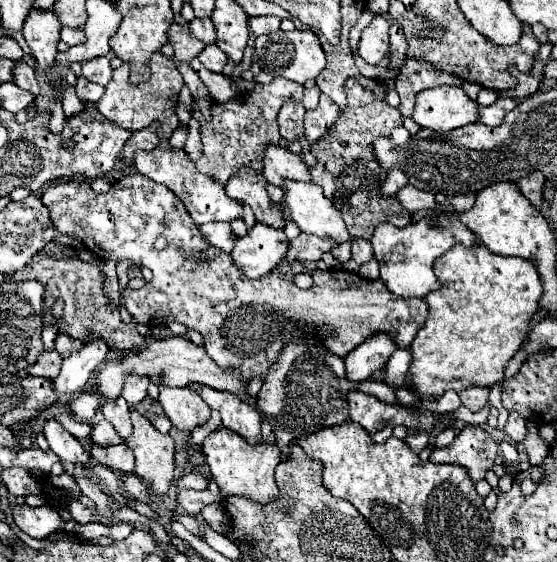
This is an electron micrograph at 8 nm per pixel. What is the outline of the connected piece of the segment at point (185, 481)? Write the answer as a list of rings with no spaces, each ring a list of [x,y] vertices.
[[[195,472],[195,474],[187,474],[187,476],[181,476],[179,482],[177,482],[177,488],[183,490],[183,488],[193,488],[193,490],[203,490],[205,486],[209,484],[209,478]]]

